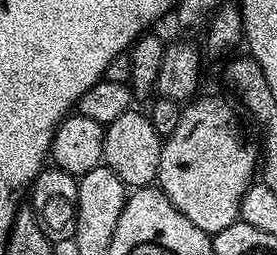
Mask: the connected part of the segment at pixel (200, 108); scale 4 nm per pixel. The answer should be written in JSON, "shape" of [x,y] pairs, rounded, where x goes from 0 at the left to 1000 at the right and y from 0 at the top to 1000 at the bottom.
{"shape":[[[718,373],[657,416],[639,498],[592,549],[567,725],[625,796],[625,812],[639,812],[639,827],[682,859],[682,875],[711,875],[726,906],[773,922],[866,863],[870,780],[924,706],[939,631],[942,600],[924,557],[917,569],[892,553],[884,525],[848,522],[845,435],[819,427],[816,404],[791,380]]]}

